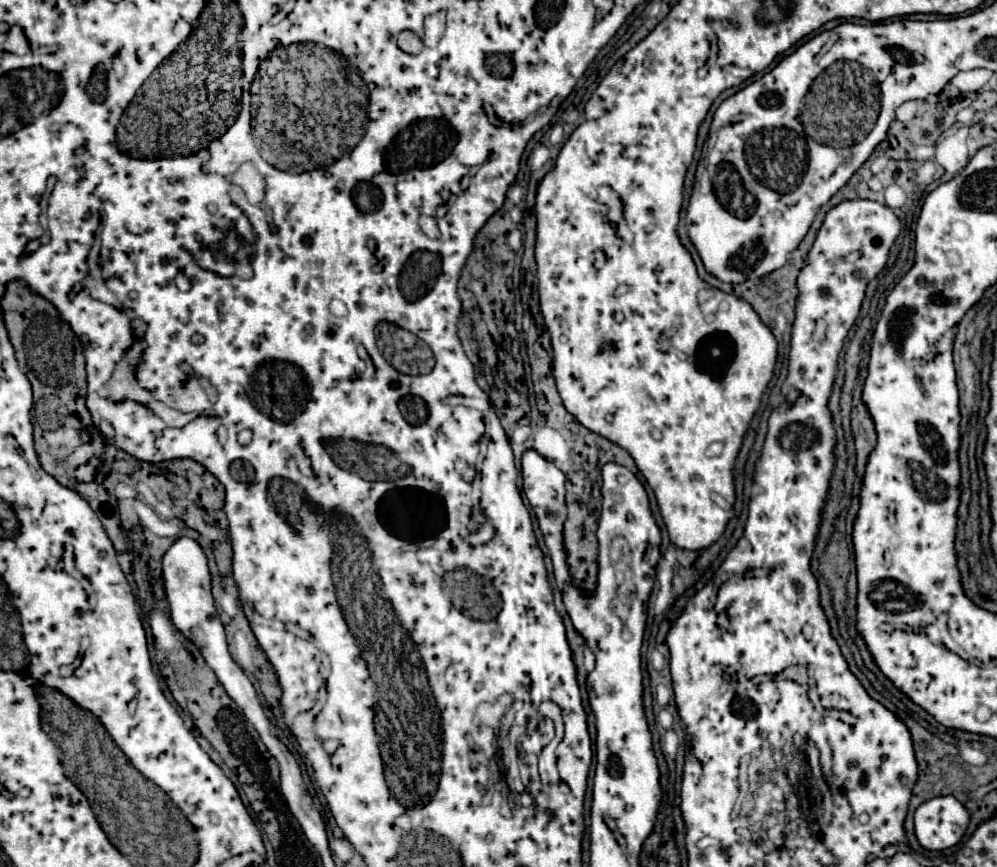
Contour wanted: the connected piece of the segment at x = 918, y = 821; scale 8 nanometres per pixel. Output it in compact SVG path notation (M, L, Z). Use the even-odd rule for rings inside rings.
M953 795L933 797L915 811L915 837L929 851L941 851L959 843L967 825L969 811Z

